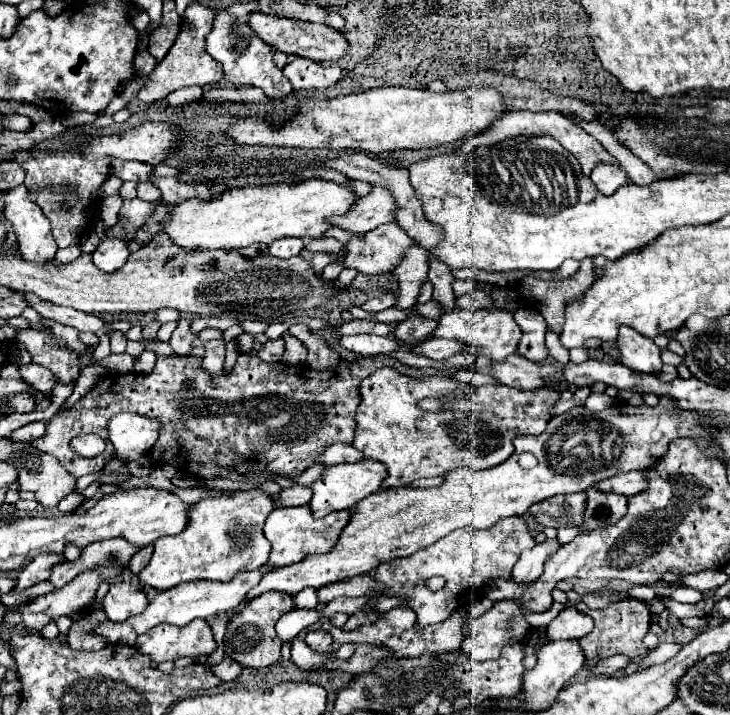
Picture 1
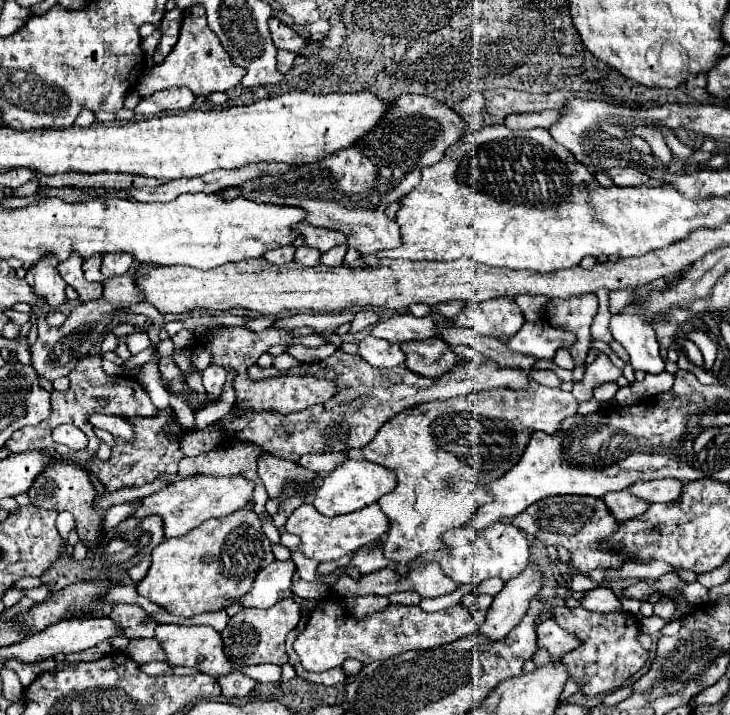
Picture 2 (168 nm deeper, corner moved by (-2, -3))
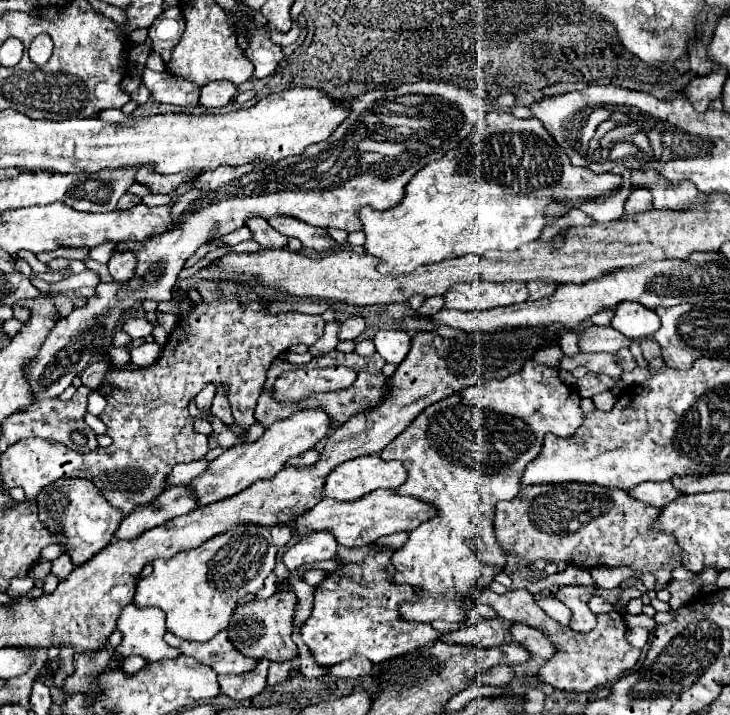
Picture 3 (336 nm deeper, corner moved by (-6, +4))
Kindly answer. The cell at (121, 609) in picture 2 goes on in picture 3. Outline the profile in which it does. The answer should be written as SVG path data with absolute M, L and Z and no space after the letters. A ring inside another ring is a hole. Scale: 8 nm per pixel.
M128 604L118 620L122 642L116 652L122 656L142 656L146 662L178 658L180 650L164 642L164 612L158 608L136 608Z

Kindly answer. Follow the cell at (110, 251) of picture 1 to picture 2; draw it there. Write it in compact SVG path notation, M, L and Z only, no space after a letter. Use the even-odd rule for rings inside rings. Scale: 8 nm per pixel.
M104 253L100 271L102 271L104 279L114 277L114 275L124 275L132 267L132 263L134 263L134 259L130 255L124 255L124 253Z

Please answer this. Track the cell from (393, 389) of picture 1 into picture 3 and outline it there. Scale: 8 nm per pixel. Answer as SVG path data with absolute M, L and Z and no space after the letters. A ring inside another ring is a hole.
M530 360L520 372L508 376L506 380L472 386L462 390L460 394L428 406L402 434L398 434L380 452L380 458L384 460L400 460L408 472L406 484L396 492L430 502L438 510L438 516L412 530L408 542L392 556L392 564L396 566L394 582L410 584L412 588L428 592L428 596L420 596L418 602L400 604L400 618L404 622L464 622L468 618L468 610L462 604L462 598L470 600L474 590L488 588L494 576L506 566L506 556L494 536L496 502L512 500L518 496L524 468L540 454L546 434L552 432L556 436L572 436L582 420L584 412L580 408L578 390L566 386L558 378L556 370ZM468 538L474 540L474 546L466 542Z

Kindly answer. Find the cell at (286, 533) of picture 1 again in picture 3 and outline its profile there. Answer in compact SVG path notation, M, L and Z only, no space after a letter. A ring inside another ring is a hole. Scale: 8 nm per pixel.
M374 490L354 502L336 502L332 498L324 498L312 510L308 510L300 520L296 520L296 528L302 536L314 530L330 530L336 536L338 544L346 548L358 548L400 530L412 532L422 522L434 516L436 508L424 500L418 500L414 496L400 496L396 490Z

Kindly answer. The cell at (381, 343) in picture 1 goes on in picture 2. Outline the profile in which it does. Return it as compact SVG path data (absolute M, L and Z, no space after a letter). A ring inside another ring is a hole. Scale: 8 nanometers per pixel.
M372 335L358 343L358 355L372 367L396 367L404 363L404 353L400 351L400 345L392 345Z

